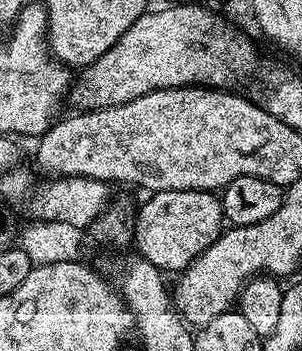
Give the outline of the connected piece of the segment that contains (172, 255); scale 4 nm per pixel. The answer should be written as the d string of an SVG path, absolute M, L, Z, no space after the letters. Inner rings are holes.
M154 191L135 211L133 243L136 254L163 273L180 273L190 267L221 236L226 226L220 198L211 191Z

